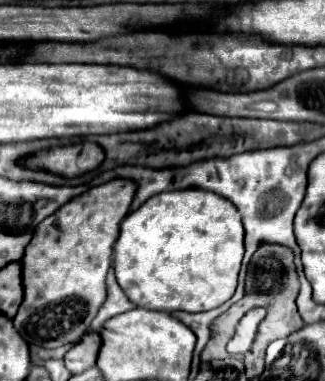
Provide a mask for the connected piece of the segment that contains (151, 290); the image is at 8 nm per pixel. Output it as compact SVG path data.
M203 189L165 191L147 199L121 223L113 269L125 295L143 309L209 311L233 297L243 259L243 223L237 207Z

